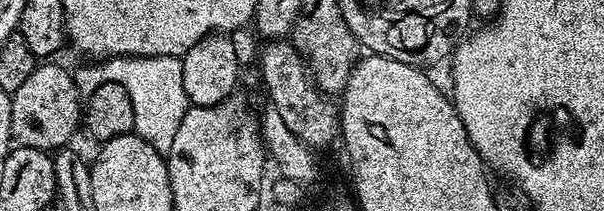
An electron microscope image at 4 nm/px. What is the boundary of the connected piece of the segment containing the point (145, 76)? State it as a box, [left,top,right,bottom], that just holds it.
[72,56,188,154]

